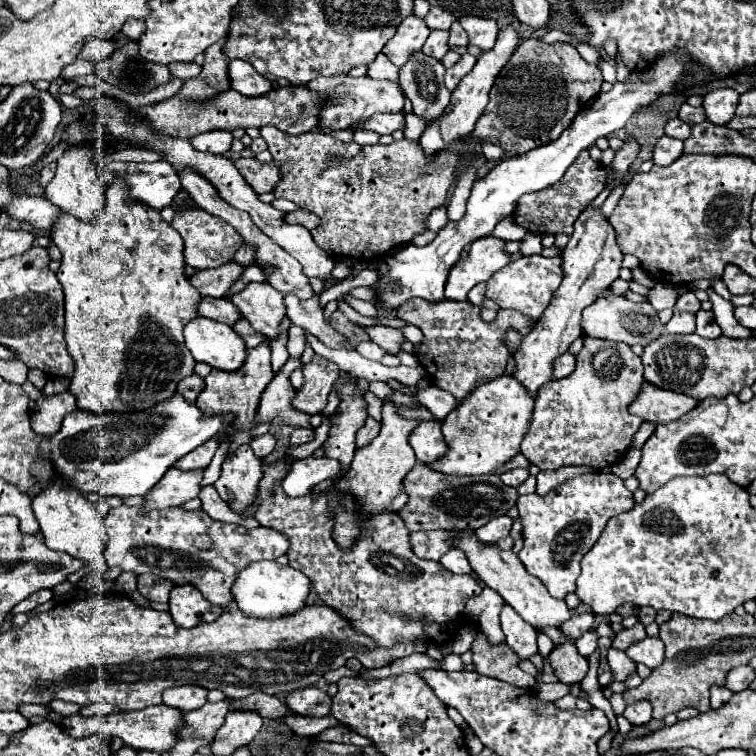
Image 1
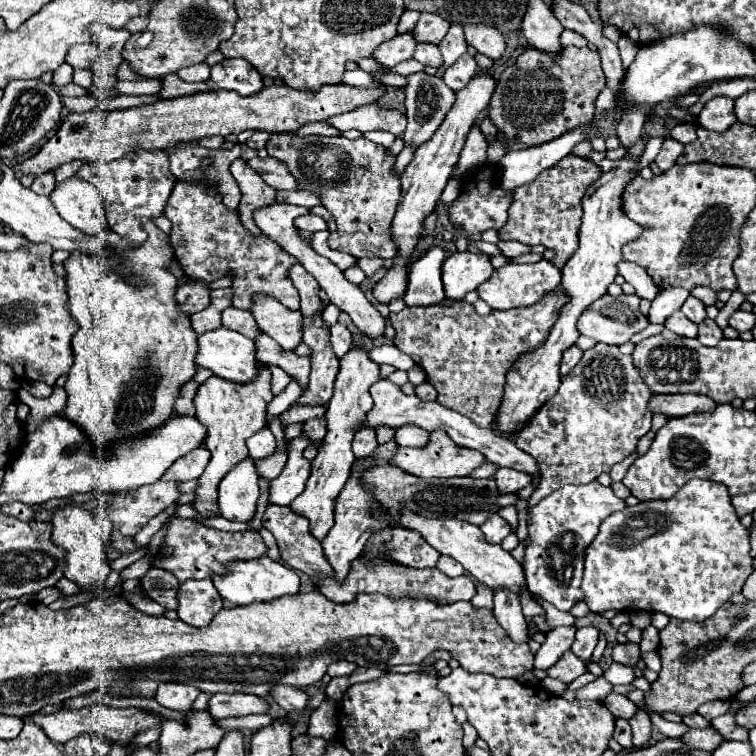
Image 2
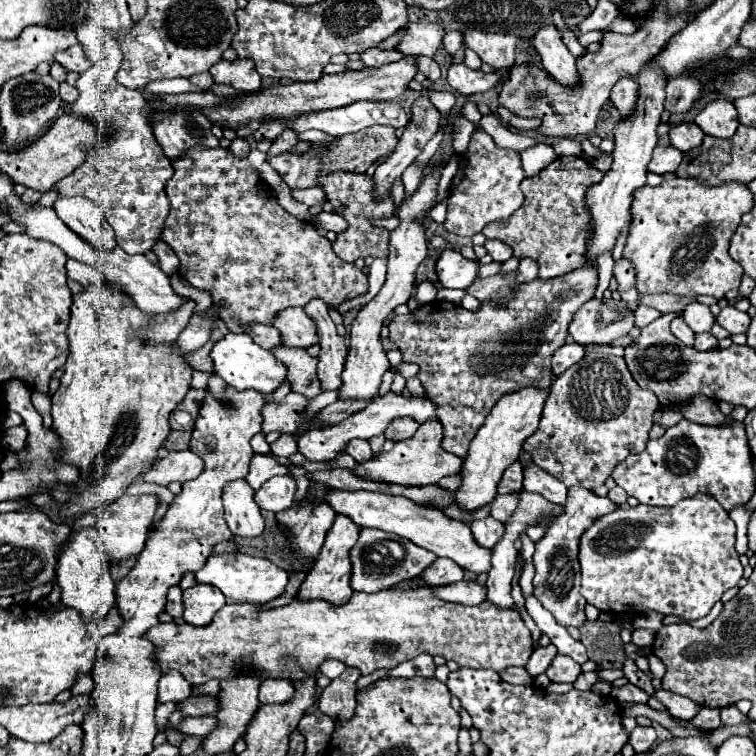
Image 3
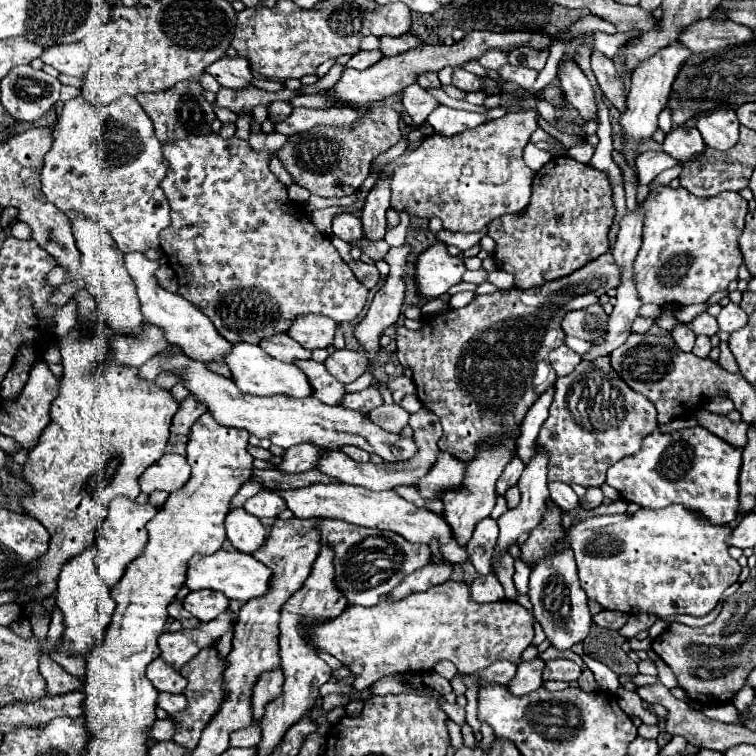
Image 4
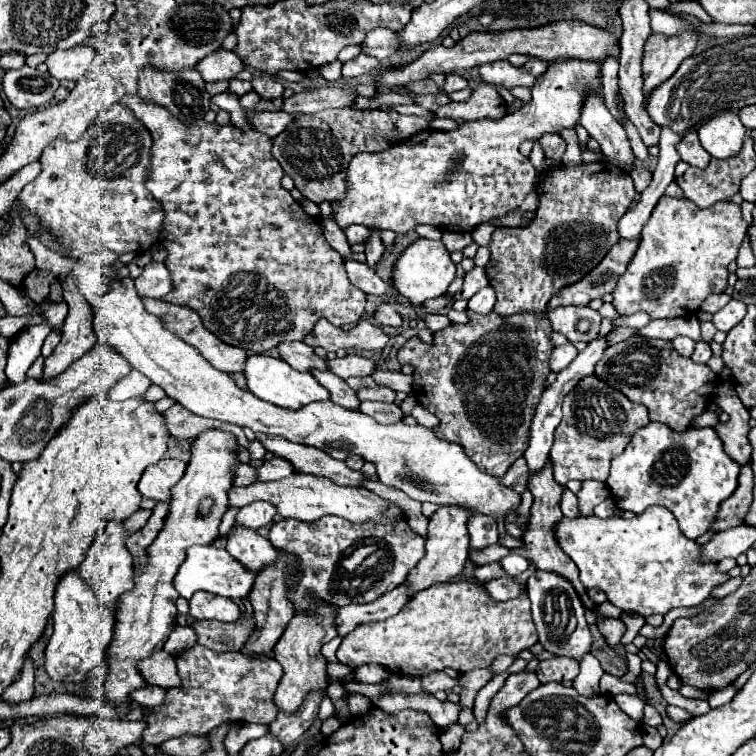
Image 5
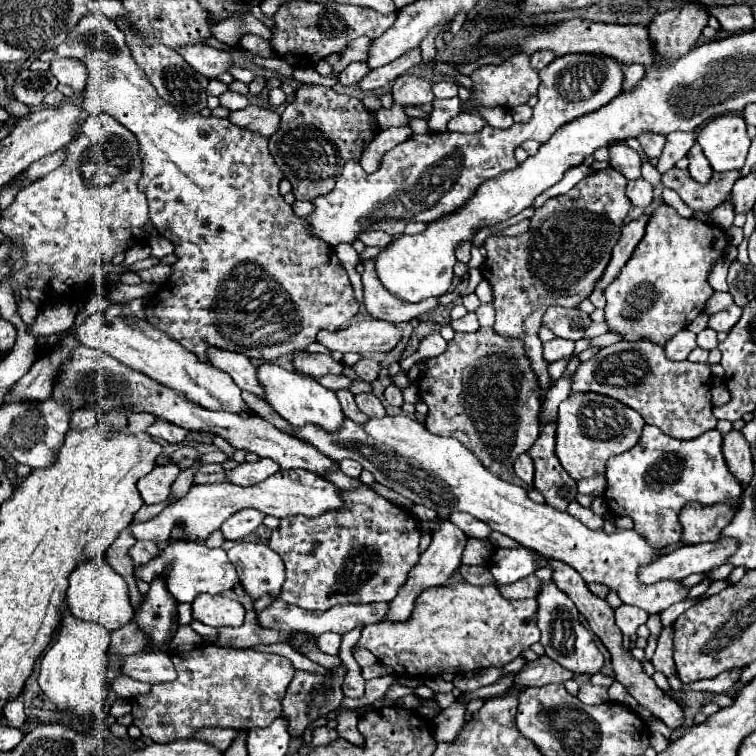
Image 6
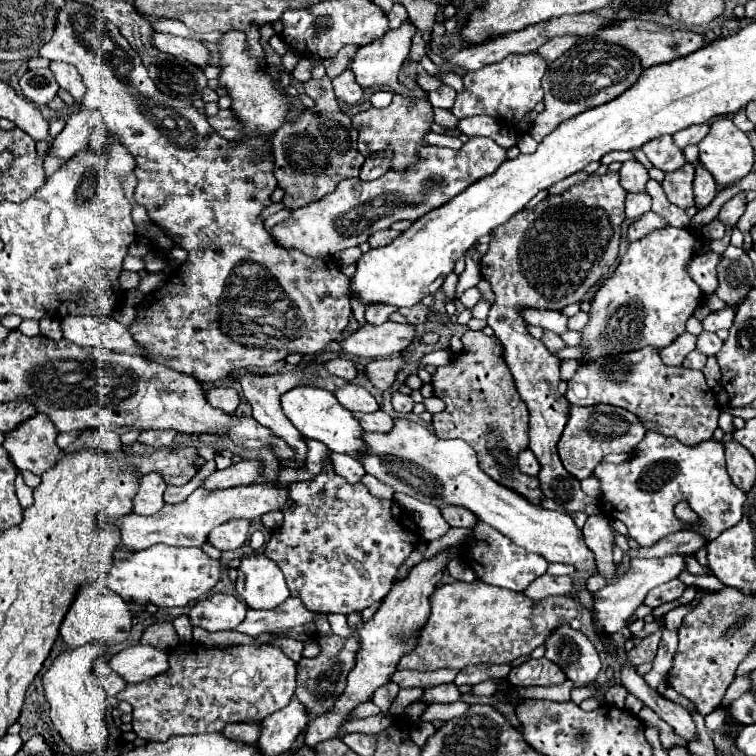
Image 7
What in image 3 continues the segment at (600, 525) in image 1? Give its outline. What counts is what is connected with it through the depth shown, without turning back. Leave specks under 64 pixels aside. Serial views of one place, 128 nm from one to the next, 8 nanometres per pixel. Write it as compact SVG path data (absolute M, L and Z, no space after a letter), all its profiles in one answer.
M572 486L568 490L566 504L562 506L562 512L558 516L550 518L540 518L536 524L544 526L544 538L536 542L536 552L532 556L534 562L534 596L542 602L546 610L552 612L558 624L562 626L582 626L586 616L584 616L584 606L586 600L580 594L580 562L578 562L578 548L580 548L580 536L584 534L586 528L590 528L600 516L610 514L618 508L608 496L598 496L588 488L582 486Z

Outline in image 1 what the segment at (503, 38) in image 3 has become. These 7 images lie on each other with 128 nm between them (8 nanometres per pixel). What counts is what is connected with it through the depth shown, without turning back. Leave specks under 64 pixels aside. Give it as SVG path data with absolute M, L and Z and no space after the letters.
M462 16L458 22L468 32L470 44L478 46L480 50L490 50L494 46L498 36L496 20L480 18L480 16Z

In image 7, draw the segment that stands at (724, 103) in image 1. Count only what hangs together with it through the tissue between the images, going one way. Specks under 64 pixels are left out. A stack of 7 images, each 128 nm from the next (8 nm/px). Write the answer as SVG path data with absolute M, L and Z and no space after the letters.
M718 118L710 124L708 136L698 144L700 158L698 162L714 176L718 186L732 186L734 180L746 176L754 166L754 148L748 140L748 136L736 128L736 124L730 118Z

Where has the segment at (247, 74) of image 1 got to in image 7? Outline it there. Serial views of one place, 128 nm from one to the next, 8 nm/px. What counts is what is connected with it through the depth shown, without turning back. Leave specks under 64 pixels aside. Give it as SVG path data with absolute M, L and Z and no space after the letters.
M152 32L152 44L166 54L172 56L180 56L192 64L196 64L198 68L206 68L208 60L210 60L210 50L206 46L202 46L196 40L186 40L186 38L178 38L172 34L162 34L162 32Z

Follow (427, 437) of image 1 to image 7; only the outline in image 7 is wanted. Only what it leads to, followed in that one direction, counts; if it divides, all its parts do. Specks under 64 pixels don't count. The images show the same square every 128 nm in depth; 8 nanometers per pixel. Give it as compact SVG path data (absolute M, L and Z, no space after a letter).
M348 384L344 388L338 388L334 392L334 396L350 412L376 412L380 408L378 402L374 400L374 396L368 390L364 390L362 386Z

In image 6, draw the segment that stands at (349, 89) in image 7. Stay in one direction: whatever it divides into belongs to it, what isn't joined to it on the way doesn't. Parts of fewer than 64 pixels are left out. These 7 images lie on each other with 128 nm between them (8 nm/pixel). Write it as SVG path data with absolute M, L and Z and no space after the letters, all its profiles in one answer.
M352 62L348 64L348 68L344 68L344 72L340 72L340 84L344 86L354 86L358 84L366 74L370 72L366 62Z

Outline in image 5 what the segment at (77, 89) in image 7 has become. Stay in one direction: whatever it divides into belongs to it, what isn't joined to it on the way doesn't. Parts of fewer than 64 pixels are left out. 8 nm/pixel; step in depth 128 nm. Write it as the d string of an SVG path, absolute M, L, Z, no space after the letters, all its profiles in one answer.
M86 44L74 46L70 50L56 50L48 54L46 66L48 72L58 80L80 80L92 62L92 50Z

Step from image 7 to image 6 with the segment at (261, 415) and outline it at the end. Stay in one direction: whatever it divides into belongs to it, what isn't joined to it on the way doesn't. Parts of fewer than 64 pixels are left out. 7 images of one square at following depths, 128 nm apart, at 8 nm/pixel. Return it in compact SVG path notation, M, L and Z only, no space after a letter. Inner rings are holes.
M208 348L208 360L216 368L230 374L232 380L242 390L248 390L248 392L262 398L262 388L260 388L260 382L256 378L256 368L248 360L248 356L238 354L238 352L228 352L228 350L222 350L222 348ZM336 374L336 376L324 376L324 378L318 378L318 382L330 390L340 390L340 388L350 388L352 386L352 380L344 374Z

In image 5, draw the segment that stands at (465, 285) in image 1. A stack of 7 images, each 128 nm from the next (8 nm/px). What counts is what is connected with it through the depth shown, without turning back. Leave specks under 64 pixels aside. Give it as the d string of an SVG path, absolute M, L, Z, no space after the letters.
M420 238L404 250L400 260L396 262L396 270L392 278L398 292L406 296L416 310L420 310L426 300L446 294L454 276L456 276L456 264L450 260L450 252L444 248L444 244L440 240Z

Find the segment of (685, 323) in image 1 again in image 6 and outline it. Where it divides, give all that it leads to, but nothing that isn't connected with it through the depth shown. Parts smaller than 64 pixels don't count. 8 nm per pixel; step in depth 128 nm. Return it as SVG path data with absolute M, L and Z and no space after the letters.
M680 330L666 344L666 356L670 360L686 360L688 354L696 348L696 334L690 330Z

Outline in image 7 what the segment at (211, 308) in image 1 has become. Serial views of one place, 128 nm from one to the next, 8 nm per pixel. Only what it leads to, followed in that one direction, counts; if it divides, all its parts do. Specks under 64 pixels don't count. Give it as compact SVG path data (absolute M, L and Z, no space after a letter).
M336 358L336 360L330 360L330 362L324 362L324 370L328 374L334 374L334 376L340 376L344 380L352 380L356 378L356 366L352 360L346 360L346 358Z

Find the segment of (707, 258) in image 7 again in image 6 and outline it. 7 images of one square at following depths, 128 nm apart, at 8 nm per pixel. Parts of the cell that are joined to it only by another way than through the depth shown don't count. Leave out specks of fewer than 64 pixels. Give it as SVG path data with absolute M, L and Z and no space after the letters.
M722 258L722 260L720 260L720 264L716 264L716 268L712 268L710 284L712 284L712 286L716 286L716 290L718 290L718 292L728 292L728 282L726 282L728 266L730 266L730 260L728 260L728 258Z

